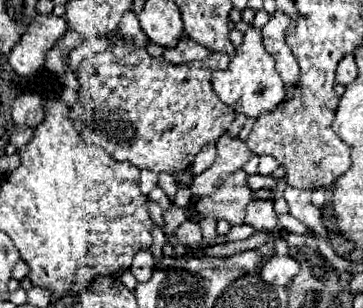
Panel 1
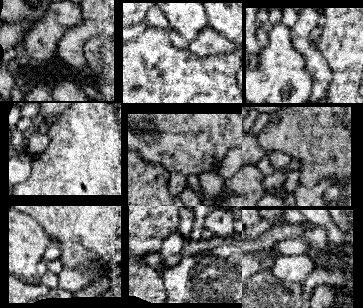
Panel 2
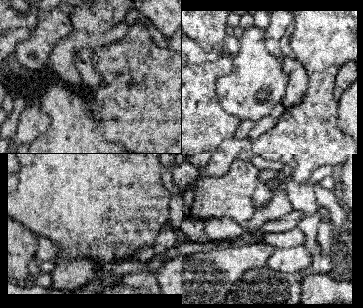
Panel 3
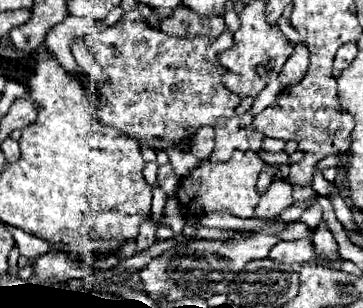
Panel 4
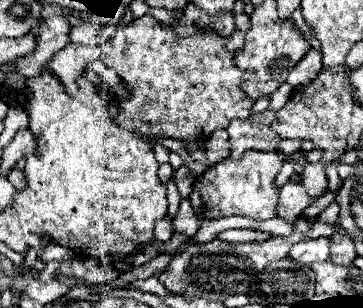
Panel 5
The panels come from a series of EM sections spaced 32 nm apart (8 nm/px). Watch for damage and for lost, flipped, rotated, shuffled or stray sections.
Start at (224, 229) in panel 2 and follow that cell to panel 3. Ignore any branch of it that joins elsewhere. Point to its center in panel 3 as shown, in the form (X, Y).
(195, 230)

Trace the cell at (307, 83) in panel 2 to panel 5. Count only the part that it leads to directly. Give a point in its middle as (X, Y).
(273, 48)

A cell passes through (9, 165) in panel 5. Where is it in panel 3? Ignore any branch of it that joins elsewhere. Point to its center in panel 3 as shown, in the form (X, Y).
(33, 123)

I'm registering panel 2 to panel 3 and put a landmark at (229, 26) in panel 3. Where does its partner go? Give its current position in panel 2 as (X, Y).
(257, 20)

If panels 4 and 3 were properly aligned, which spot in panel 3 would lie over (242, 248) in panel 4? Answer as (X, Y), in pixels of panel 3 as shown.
(243, 256)

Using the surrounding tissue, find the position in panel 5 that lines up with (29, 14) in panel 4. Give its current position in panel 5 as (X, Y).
(30, 42)

